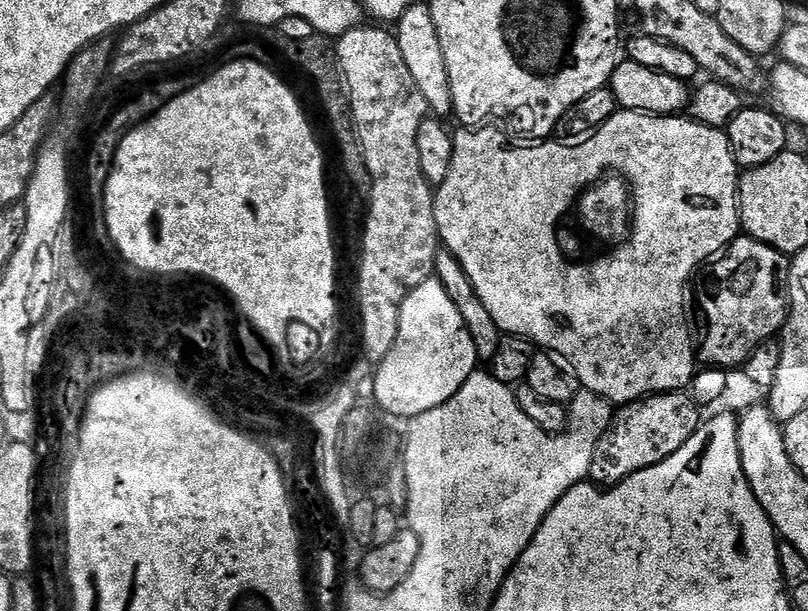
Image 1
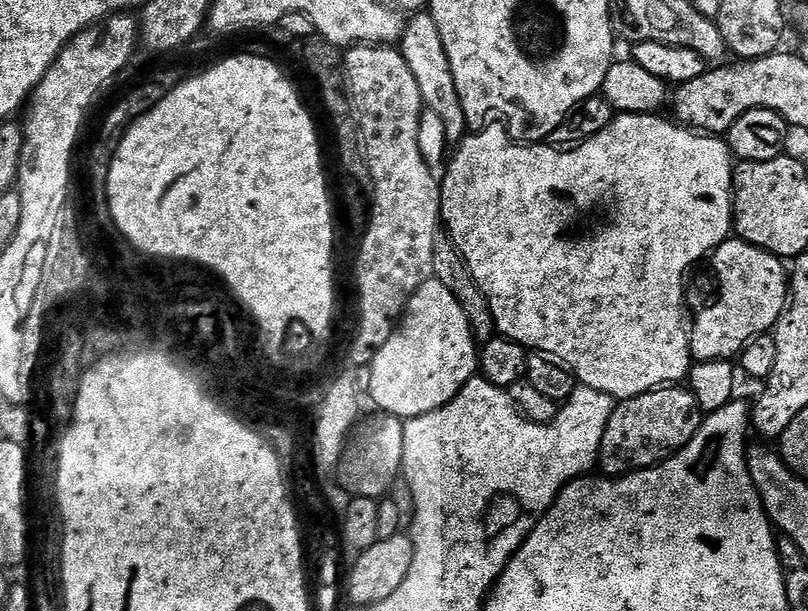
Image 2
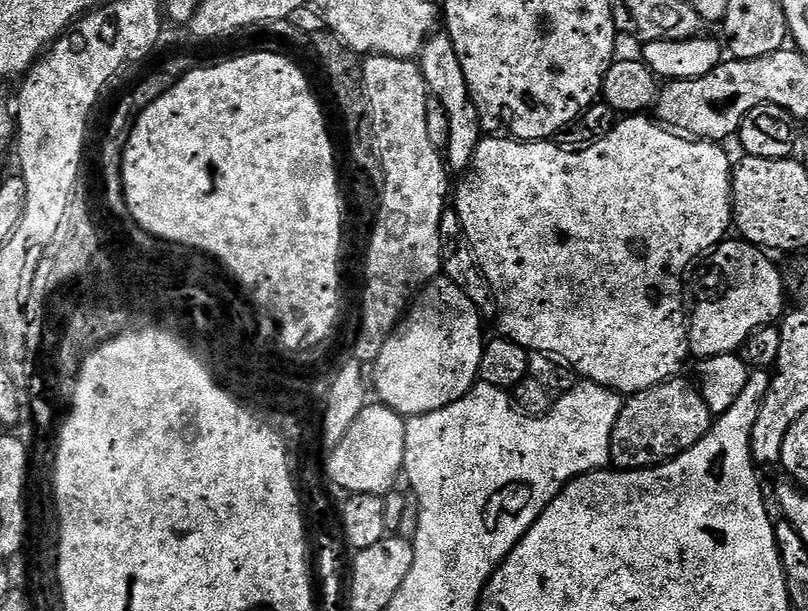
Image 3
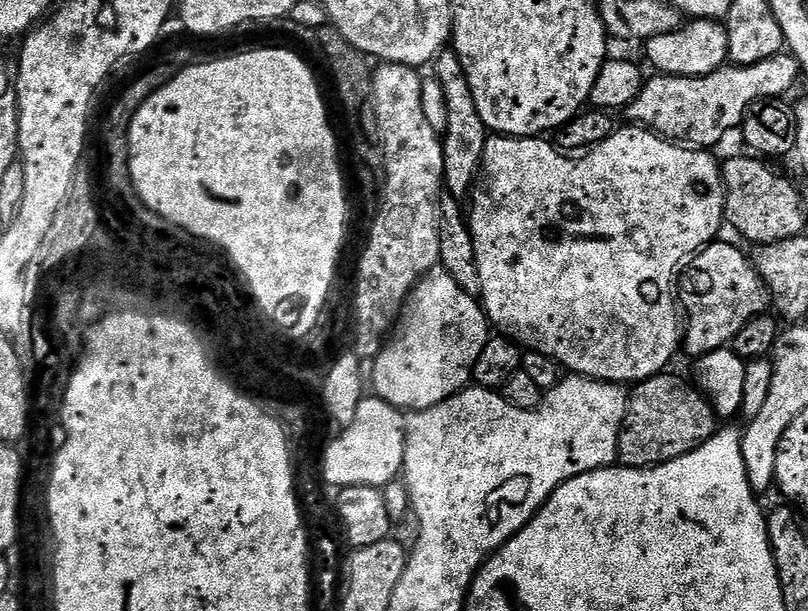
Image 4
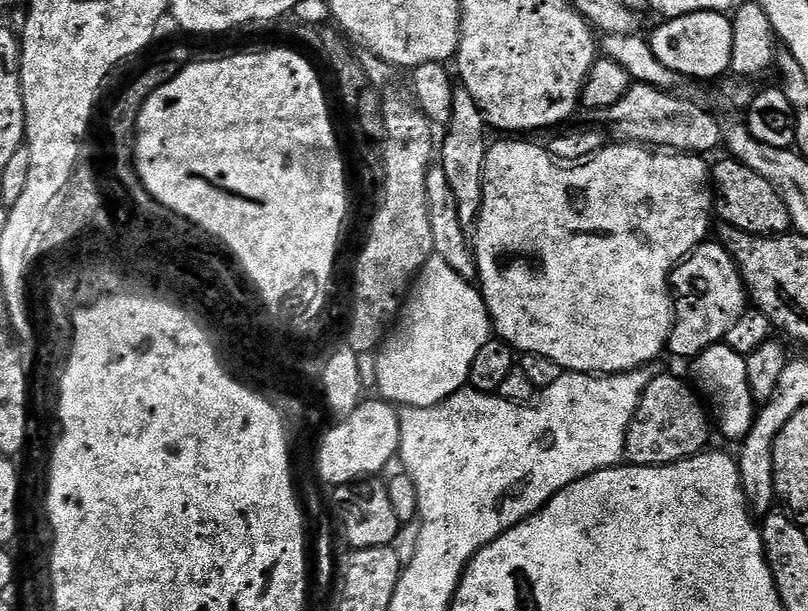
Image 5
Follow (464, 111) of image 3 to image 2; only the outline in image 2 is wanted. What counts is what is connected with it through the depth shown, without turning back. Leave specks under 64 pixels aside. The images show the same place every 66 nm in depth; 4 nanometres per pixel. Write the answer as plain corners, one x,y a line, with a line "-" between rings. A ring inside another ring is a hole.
416,14
407,21
406,31
399,43
404,53
406,66
414,70
414,78
418,78
420,93
425,105
437,112
450,134
463,133
466,128
464,111
458,98
458,86
454,86
454,74
450,70
450,58
446,58
446,46
442,46
442,34
438,34
438,22
430,14

